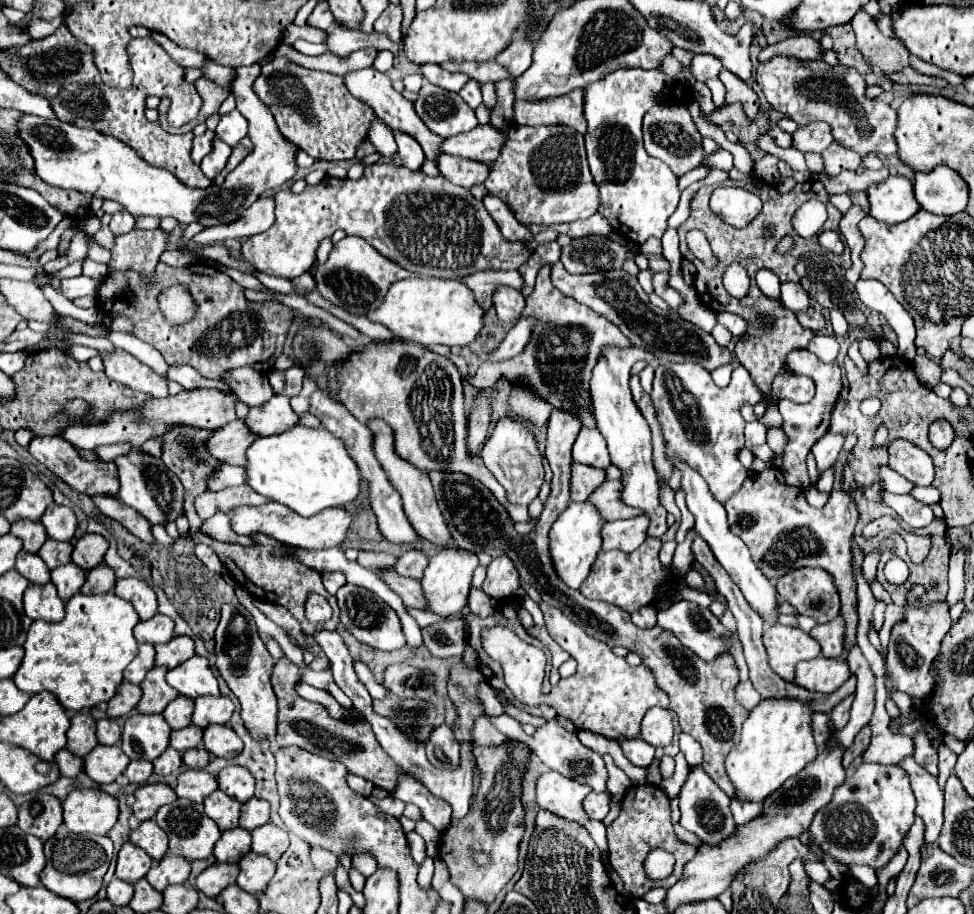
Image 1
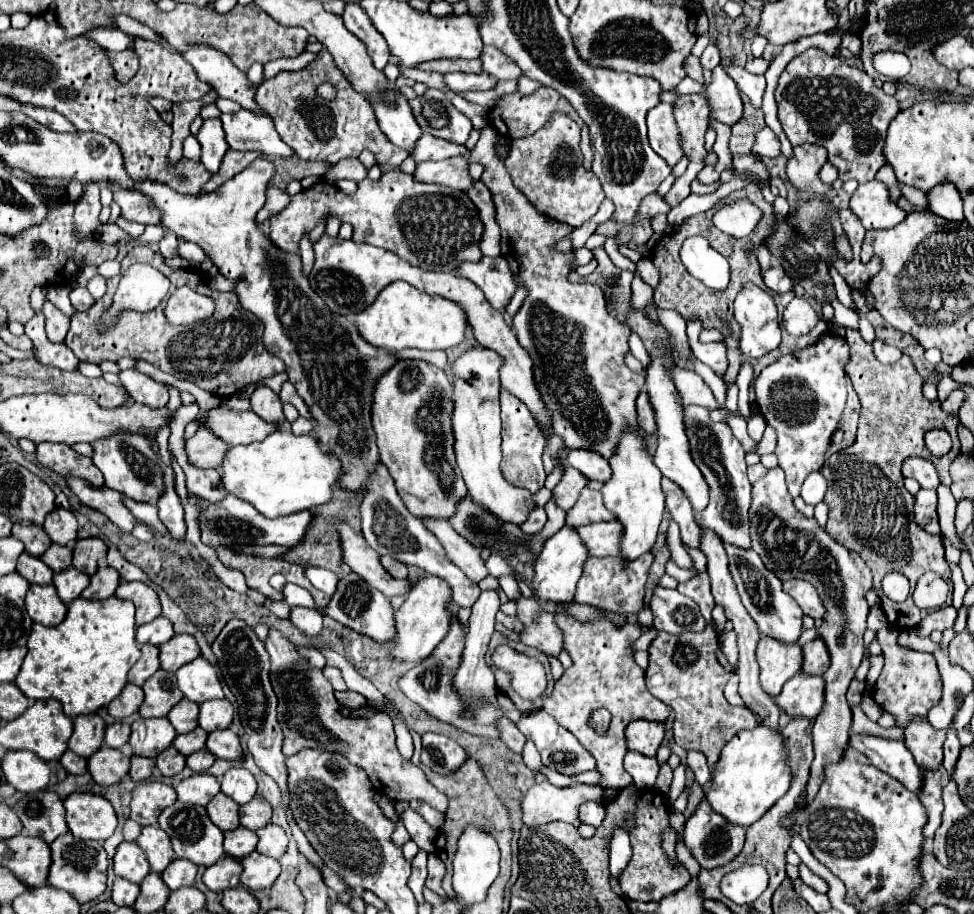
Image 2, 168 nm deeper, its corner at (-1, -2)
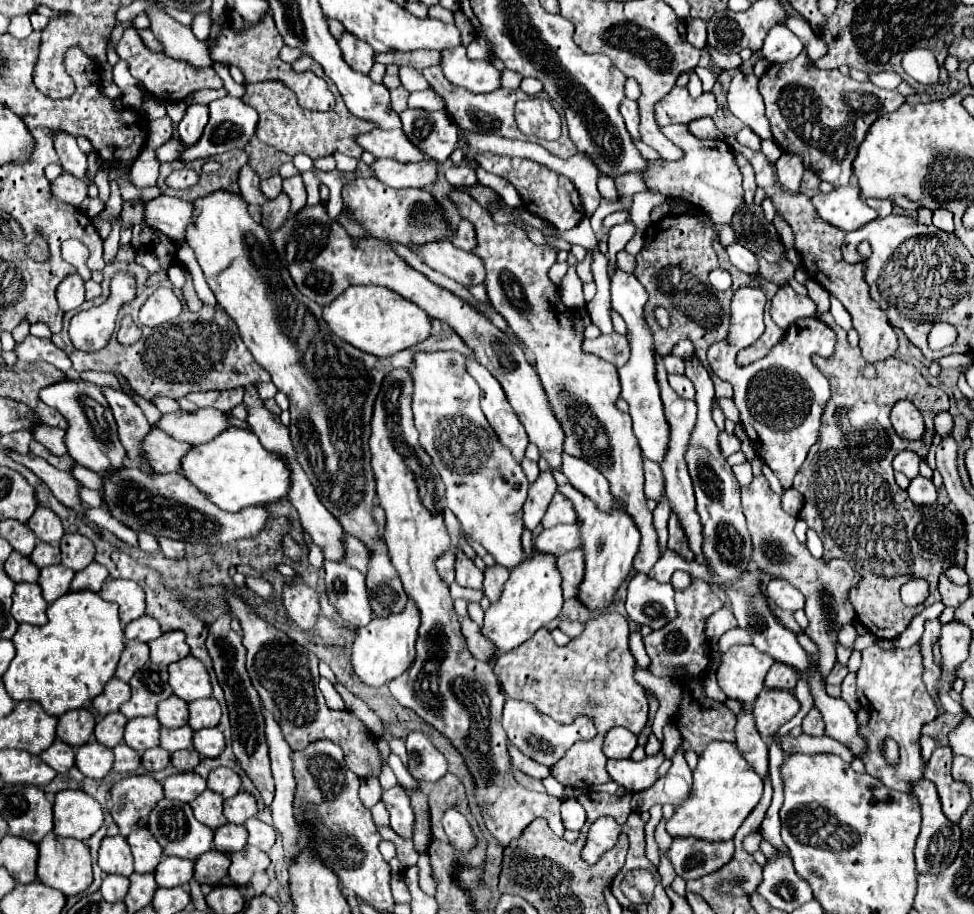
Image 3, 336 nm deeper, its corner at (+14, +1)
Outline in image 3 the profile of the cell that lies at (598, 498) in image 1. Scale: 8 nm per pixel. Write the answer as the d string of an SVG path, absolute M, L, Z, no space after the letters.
M557 492L541 524L543 528L553 528L557 524L577 524L577 512L573 510L573 502L569 502L561 492Z

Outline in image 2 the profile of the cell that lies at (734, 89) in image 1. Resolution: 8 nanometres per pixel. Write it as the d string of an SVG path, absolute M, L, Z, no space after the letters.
M718 65L704 91L710 105L710 119L732 125L742 117L742 99L734 79Z

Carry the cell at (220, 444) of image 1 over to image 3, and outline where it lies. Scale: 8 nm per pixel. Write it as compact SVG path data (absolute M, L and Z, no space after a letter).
M151 430L143 442L145 456L155 472L181 472L181 458L191 450L189 444L169 438L163 430Z

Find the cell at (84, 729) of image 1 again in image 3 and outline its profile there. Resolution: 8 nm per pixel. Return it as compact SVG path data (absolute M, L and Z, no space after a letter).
M85 708L69 710L63 716L59 716L57 736L65 744L77 748L77 746L83 746L89 742L91 734L93 734L93 726L95 726L95 718L91 716L91 712L87 712Z

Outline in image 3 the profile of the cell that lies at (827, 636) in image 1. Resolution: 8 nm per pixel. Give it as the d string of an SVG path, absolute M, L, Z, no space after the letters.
M775 662L773 668L769 670L767 678L765 678L765 686L769 688L787 688L793 690L795 684L799 680L797 670L793 670L791 666L785 666L783 662Z

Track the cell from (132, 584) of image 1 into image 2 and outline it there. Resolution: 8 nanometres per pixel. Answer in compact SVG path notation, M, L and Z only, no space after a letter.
M120 581L116 589L116 597L132 601L136 605L136 625L138 627L156 619L162 611L158 593L142 581Z

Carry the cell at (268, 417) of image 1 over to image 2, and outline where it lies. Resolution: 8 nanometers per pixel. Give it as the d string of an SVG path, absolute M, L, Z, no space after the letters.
M214 407L202 413L204 427L212 431L226 445L246 445L252 441L264 439L268 433L276 431L276 425L260 421L252 411L232 411L228 407Z

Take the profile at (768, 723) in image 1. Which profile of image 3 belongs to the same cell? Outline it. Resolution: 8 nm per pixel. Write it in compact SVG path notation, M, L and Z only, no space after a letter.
M711 742L705 748L705 752L699 756L699 764L693 770L691 794L681 806L677 806L673 818L667 822L667 832L673 838L695 836L695 838L703 838L703 840L711 840L711 842L729 840L735 836L735 832L739 830L743 820L757 806L757 802L761 800L761 794L763 794L763 780L761 780L761 776L755 774L755 770L749 766L749 762L745 762L745 758L741 758L741 754L737 754L737 744L735 742Z

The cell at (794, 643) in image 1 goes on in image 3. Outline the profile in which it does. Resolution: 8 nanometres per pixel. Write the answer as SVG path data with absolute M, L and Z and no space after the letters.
M737 644L725 652L717 680L727 698L753 704L765 688L765 674L771 666L773 658L769 654L761 654L753 644Z

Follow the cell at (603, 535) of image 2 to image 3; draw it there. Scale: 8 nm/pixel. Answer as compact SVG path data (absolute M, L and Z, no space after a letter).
M561 524L549 530L543 530L537 536L537 550L545 554L565 554L569 550L581 548L581 530L577 524Z

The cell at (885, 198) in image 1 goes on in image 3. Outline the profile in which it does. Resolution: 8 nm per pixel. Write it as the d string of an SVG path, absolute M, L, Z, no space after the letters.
M857 184L833 188L829 194L819 192L811 200L813 200L819 216L825 222L829 222L845 232L857 230L877 218L877 212L861 200Z

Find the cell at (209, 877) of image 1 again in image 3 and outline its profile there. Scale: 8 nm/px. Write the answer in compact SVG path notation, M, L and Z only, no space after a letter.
M209 850L195 860L195 880L199 884L217 886L225 880L229 868L229 856L219 850Z

